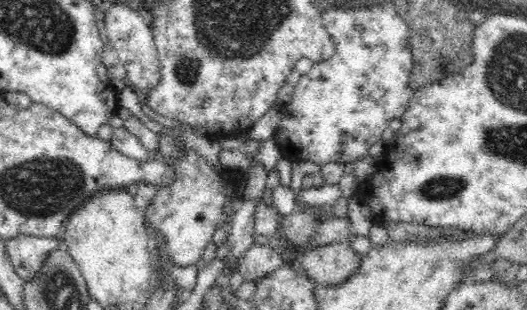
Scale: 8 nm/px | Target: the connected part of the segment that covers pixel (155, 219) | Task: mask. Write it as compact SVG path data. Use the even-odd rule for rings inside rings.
M189 149L180 160L164 158L163 161L174 169L176 180L172 184L158 187L153 201L144 212L152 229L163 237L163 246L171 262L178 266L190 266L200 260L202 253L218 226L226 222L224 208L228 199L224 196L224 176L217 172L196 150Z

